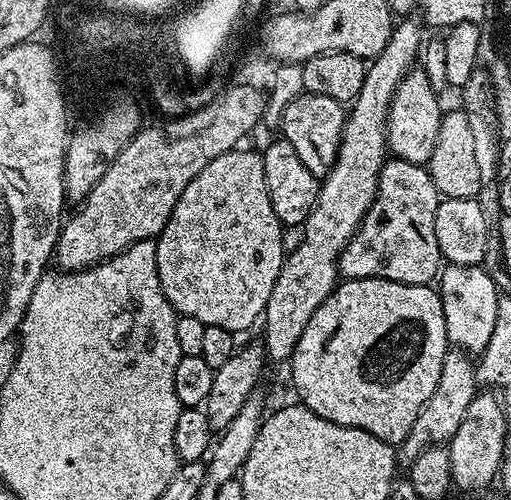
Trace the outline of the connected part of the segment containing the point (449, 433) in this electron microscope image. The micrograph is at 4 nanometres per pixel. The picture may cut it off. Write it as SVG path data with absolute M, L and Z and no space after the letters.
M449 348L442 360L442 376L438 376L438 388L434 388L430 400L422 404L422 412L418 412L418 420L414 420L414 428L410 428L403 442L399 443L399 461L411 464L423 450L451 442L462 420L466 420L466 408L470 408L470 400L474 400L477 392L476 362L463 350Z

